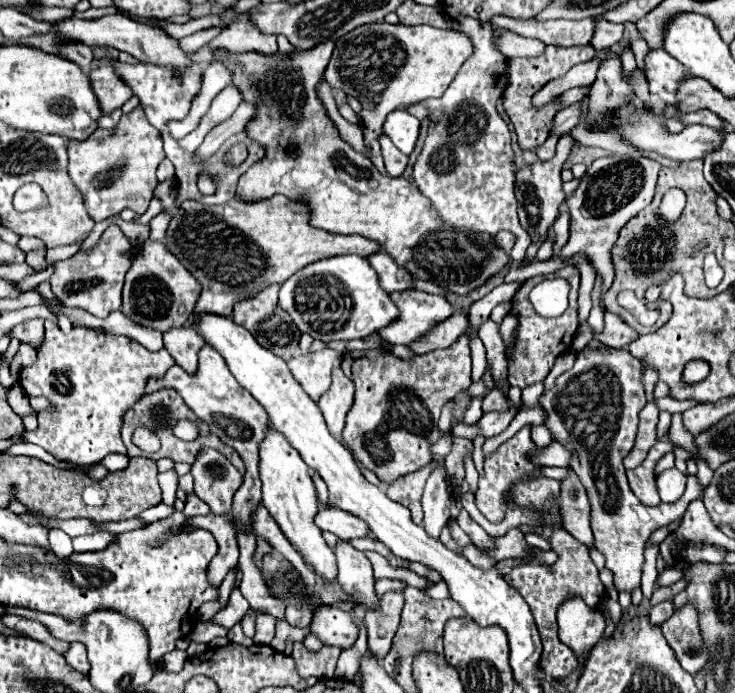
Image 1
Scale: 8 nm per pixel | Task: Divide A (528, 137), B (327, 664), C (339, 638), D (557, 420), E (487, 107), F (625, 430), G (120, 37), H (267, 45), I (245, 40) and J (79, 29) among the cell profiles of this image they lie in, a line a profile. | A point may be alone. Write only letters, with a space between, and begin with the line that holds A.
A
B
C
D F
E
G J
H I

